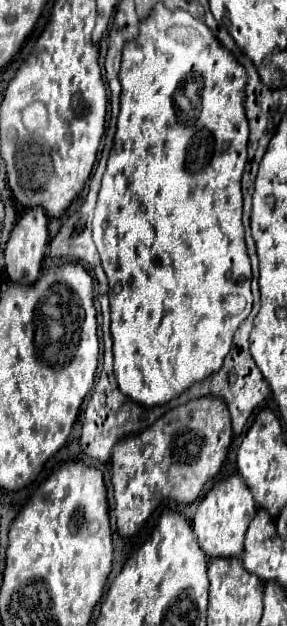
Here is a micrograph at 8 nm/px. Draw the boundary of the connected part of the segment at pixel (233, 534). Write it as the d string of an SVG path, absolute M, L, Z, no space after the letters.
M238 474L214 484L214 488L198 504L198 510L192 520L192 528L198 536L200 548L208 558L240 558L244 552L244 536L250 520L256 514L256 502L248 486L244 486Z

